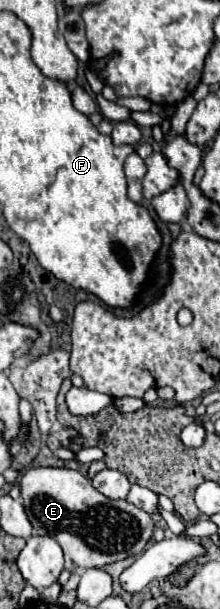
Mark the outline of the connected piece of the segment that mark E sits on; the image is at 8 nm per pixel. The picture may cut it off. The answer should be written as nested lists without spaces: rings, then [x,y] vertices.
[[[29,468],[19,488],[33,534],[55,538],[63,554],[77,568],[103,568],[105,564],[135,556],[145,550],[153,534],[153,520],[147,512],[125,500],[103,496],[91,486],[91,480],[77,470]]]

